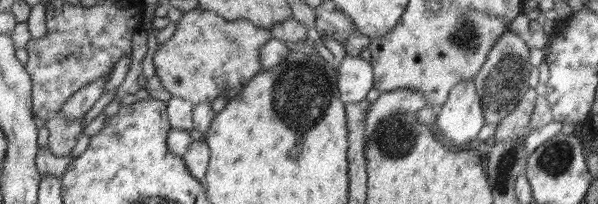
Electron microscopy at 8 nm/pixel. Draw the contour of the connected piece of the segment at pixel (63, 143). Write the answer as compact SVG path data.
M61 112L53 119L46 121L49 129L49 151L60 158L70 156L71 150L75 147L79 135L83 132L83 118L69 121Z

